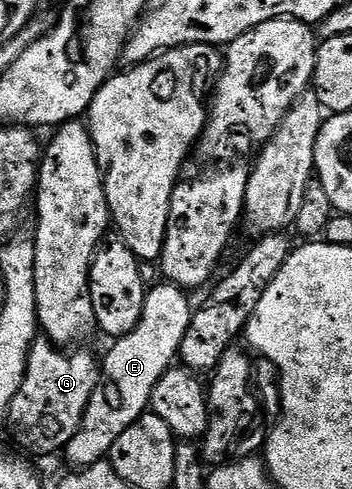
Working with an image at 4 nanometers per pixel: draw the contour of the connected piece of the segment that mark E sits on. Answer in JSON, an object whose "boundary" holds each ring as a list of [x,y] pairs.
{"boundary":[[[160,282],[149,287],[138,326],[134,326],[130,334],[119,337],[104,360],[102,356],[102,371],[94,394],[90,394],[90,402],[74,438],[70,438],[68,445],[62,449],[62,456],[73,464],[73,469],[83,470],[91,464],[101,463],[116,439],[149,411],[154,386],[158,384],[158,378],[177,363],[182,338],[192,321],[194,304],[188,301],[188,296],[189,293],[177,284]]]}

